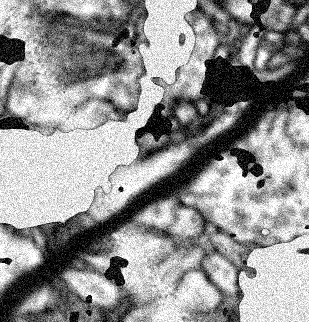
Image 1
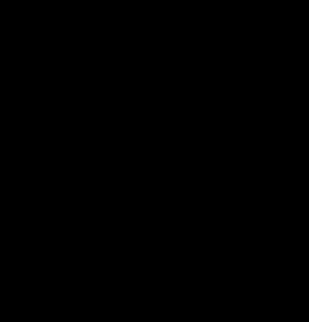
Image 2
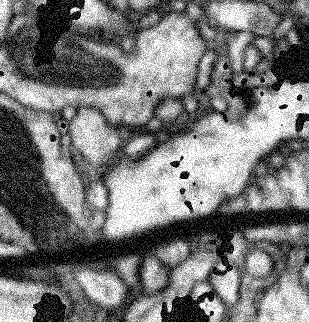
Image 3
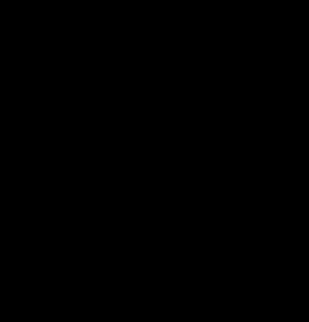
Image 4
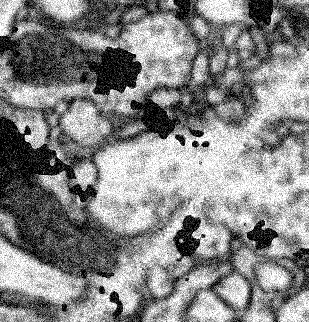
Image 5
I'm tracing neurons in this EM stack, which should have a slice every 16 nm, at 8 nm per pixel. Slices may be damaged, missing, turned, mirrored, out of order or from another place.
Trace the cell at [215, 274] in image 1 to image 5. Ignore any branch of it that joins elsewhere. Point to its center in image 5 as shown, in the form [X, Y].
[235, 290]

